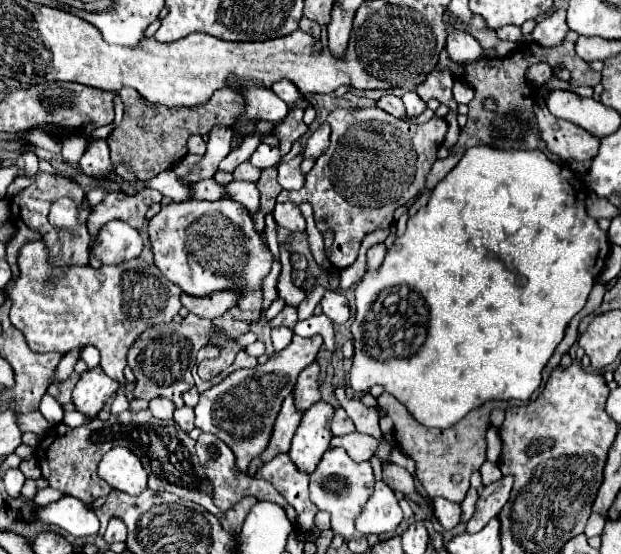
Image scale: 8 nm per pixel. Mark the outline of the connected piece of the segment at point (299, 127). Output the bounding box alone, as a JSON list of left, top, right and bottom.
[275,107,309,155]

